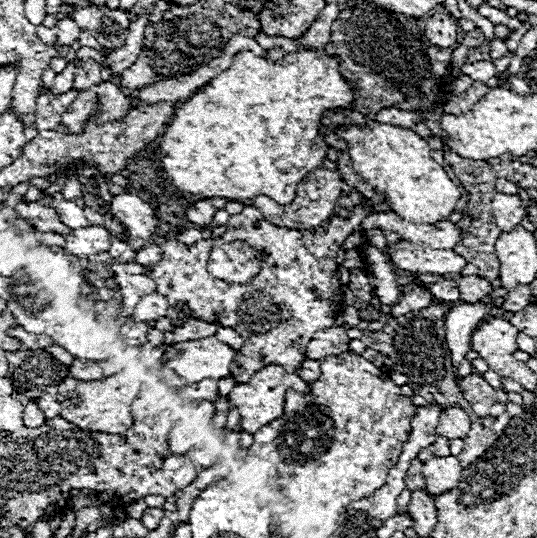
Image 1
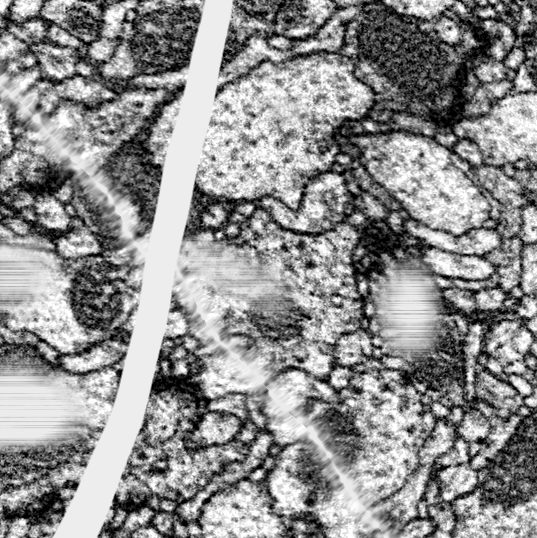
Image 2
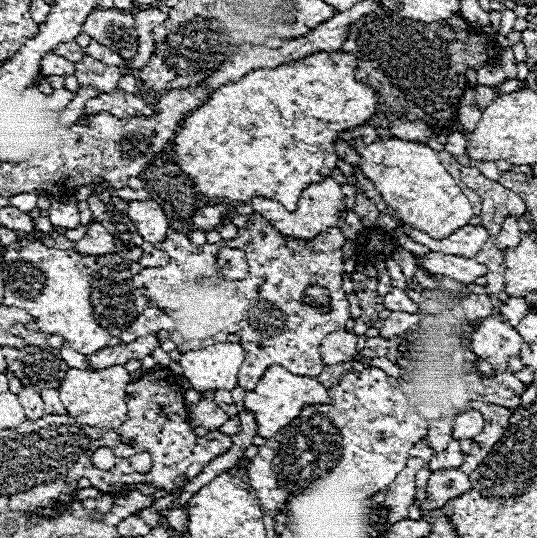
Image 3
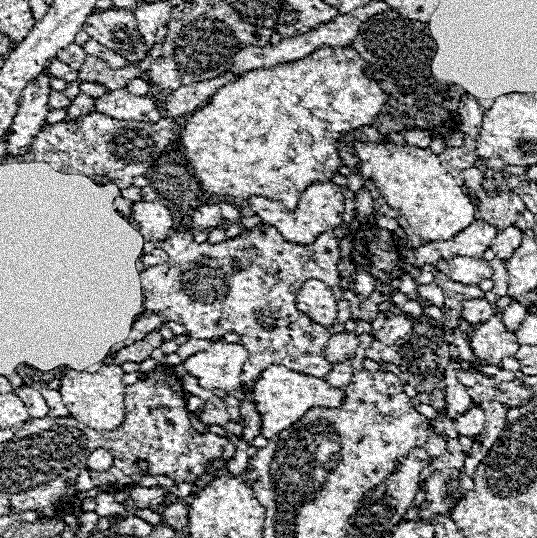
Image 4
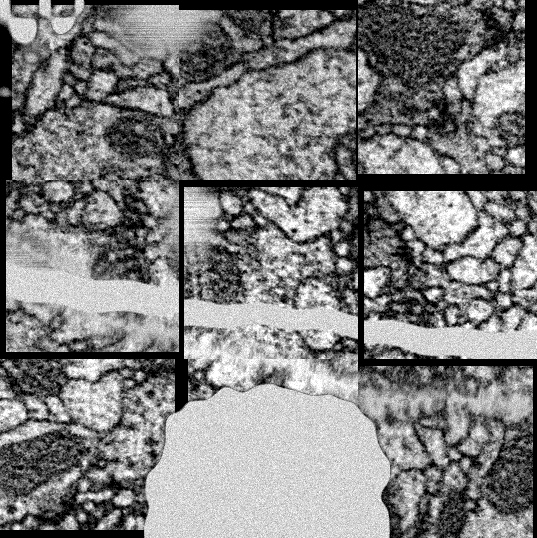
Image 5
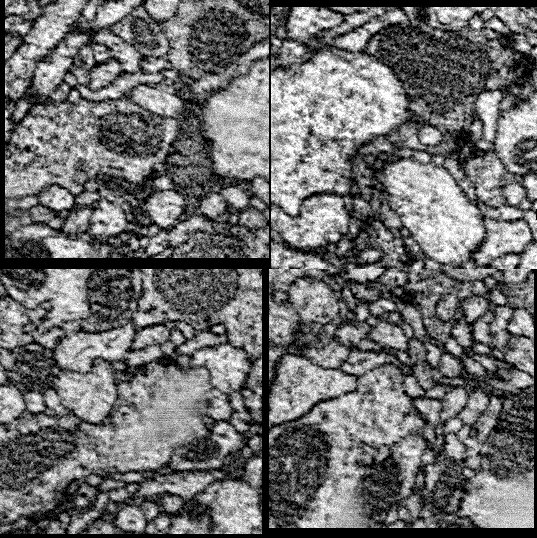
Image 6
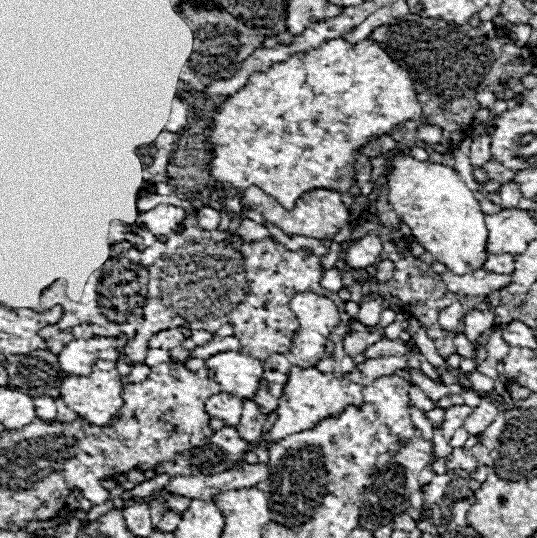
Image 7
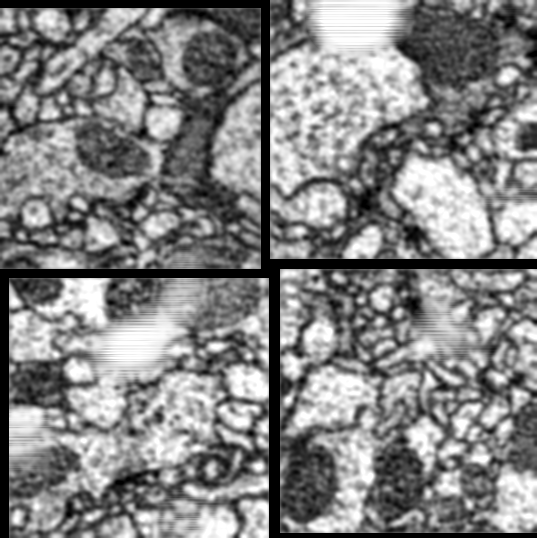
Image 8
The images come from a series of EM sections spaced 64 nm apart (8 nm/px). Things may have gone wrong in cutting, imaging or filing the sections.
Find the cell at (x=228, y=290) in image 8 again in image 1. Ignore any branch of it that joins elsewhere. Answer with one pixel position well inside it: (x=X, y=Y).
(x=298, y=292)

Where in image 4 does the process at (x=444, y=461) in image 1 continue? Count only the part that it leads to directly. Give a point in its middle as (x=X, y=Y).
(x=448, y=486)

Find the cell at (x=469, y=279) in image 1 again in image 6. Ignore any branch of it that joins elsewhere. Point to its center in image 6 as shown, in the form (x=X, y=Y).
(x=473, y=307)

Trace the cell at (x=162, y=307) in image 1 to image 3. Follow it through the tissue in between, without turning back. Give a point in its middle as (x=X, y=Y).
(x=153, y=319)

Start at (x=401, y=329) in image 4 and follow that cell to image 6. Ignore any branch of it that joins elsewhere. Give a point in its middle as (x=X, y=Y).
(x=384, y=333)

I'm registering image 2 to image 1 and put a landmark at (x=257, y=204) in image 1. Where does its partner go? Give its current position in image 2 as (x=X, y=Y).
(x=266, y=207)

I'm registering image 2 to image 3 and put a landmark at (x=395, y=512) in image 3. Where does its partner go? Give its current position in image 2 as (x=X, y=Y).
(x=408, y=512)

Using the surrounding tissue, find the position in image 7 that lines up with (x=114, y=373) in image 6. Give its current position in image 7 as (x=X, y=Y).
(x=121, y=377)

